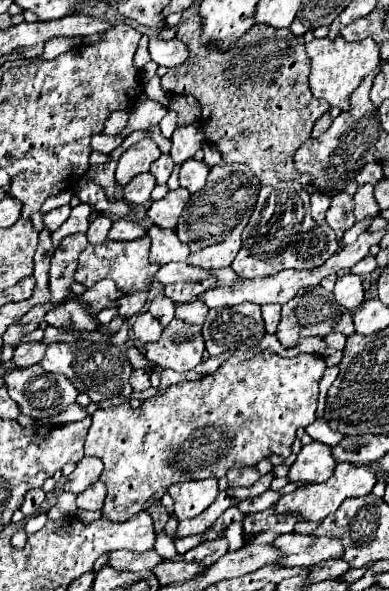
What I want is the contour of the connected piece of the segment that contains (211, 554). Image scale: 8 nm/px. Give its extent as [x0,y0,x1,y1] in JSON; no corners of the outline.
[184,537,228,567]

